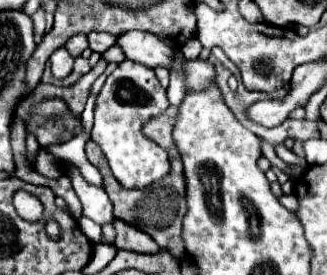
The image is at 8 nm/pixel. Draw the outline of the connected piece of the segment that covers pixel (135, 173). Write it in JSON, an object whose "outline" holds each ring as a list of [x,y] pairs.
{"outline":[[[129,59],[117,65],[97,95],[91,139],[101,147],[109,161],[111,173],[125,189],[145,189],[169,173],[171,163],[167,153],[141,131],[149,119],[161,115],[167,107],[167,93],[155,77],[155,71]]]}

